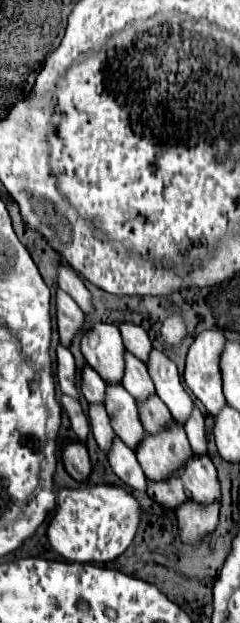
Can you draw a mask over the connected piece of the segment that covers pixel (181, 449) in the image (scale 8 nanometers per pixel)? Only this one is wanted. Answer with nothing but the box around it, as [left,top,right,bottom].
[134,419,192,481]

